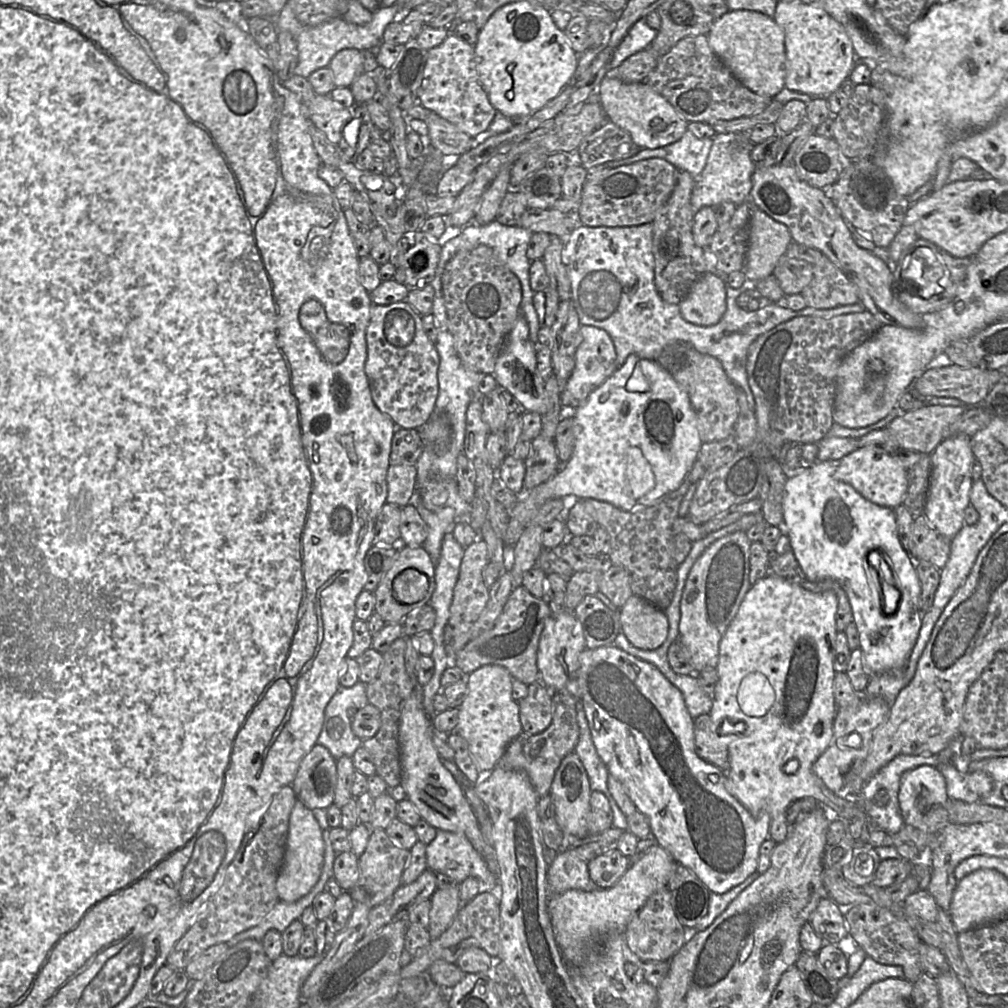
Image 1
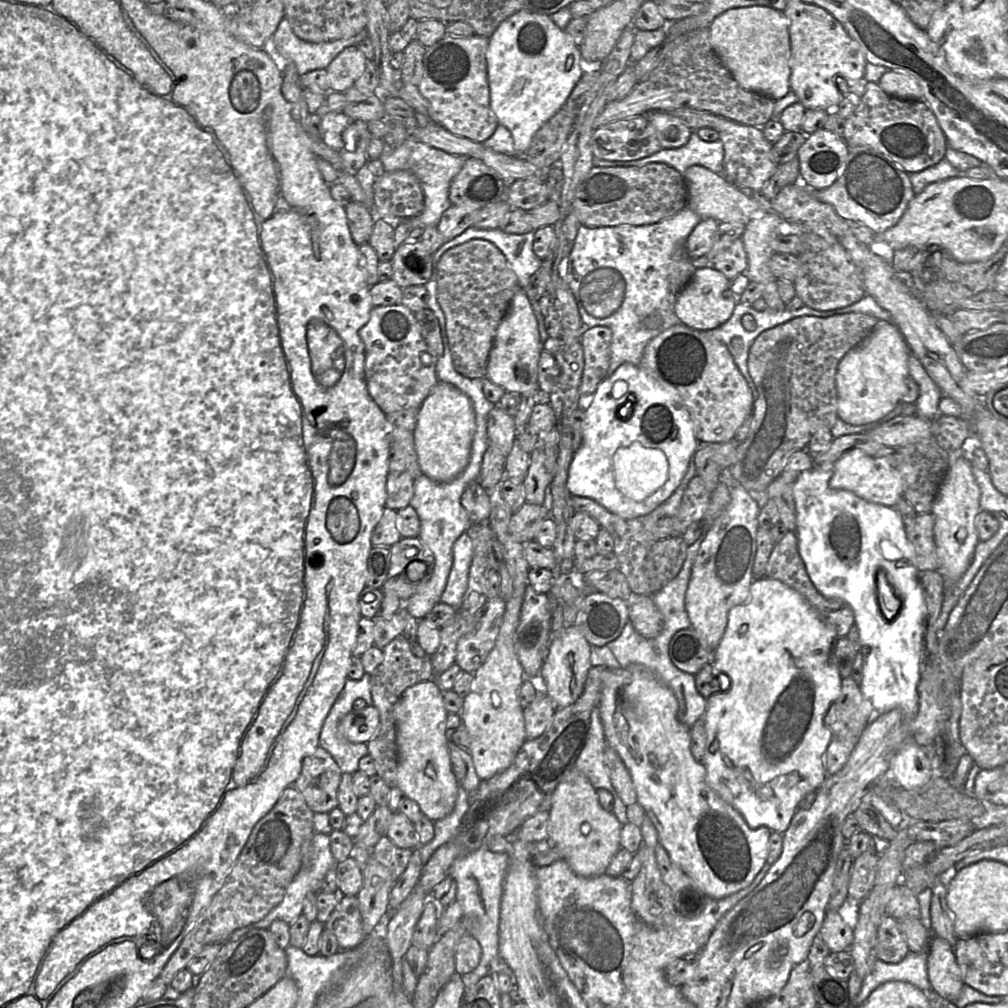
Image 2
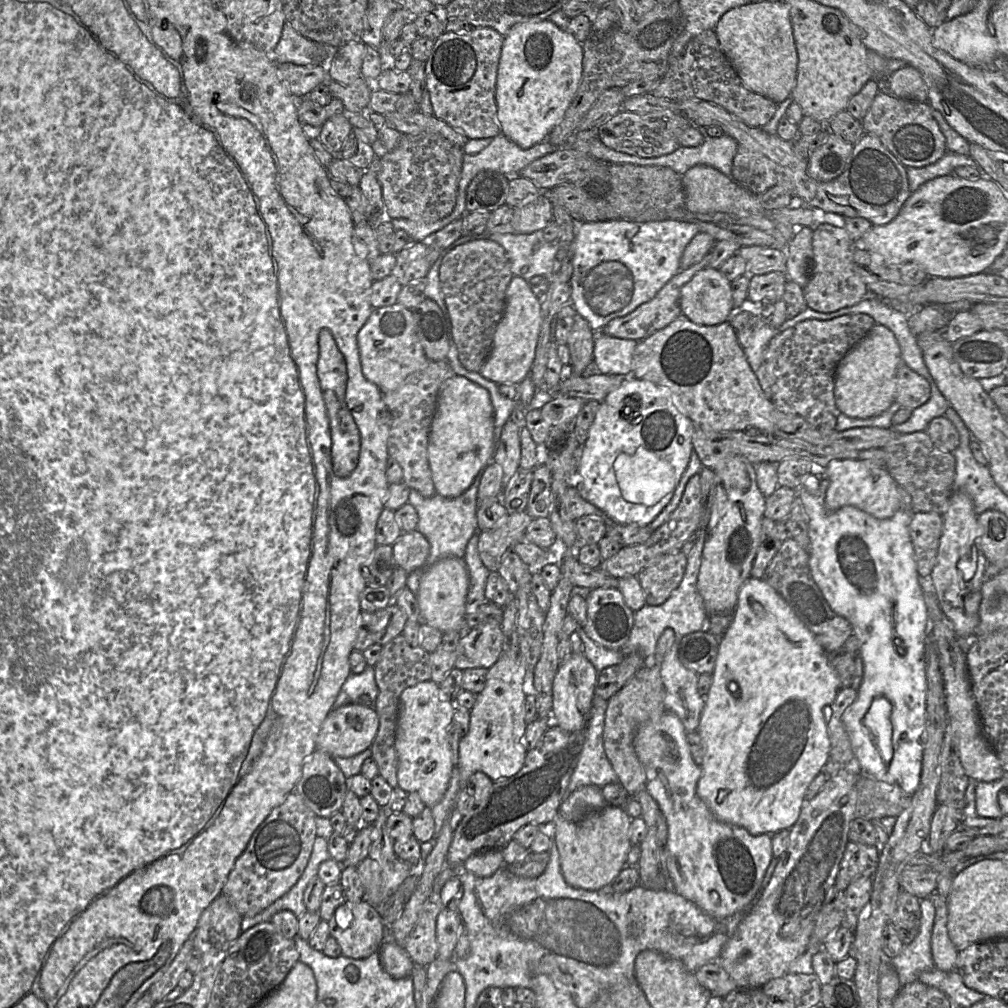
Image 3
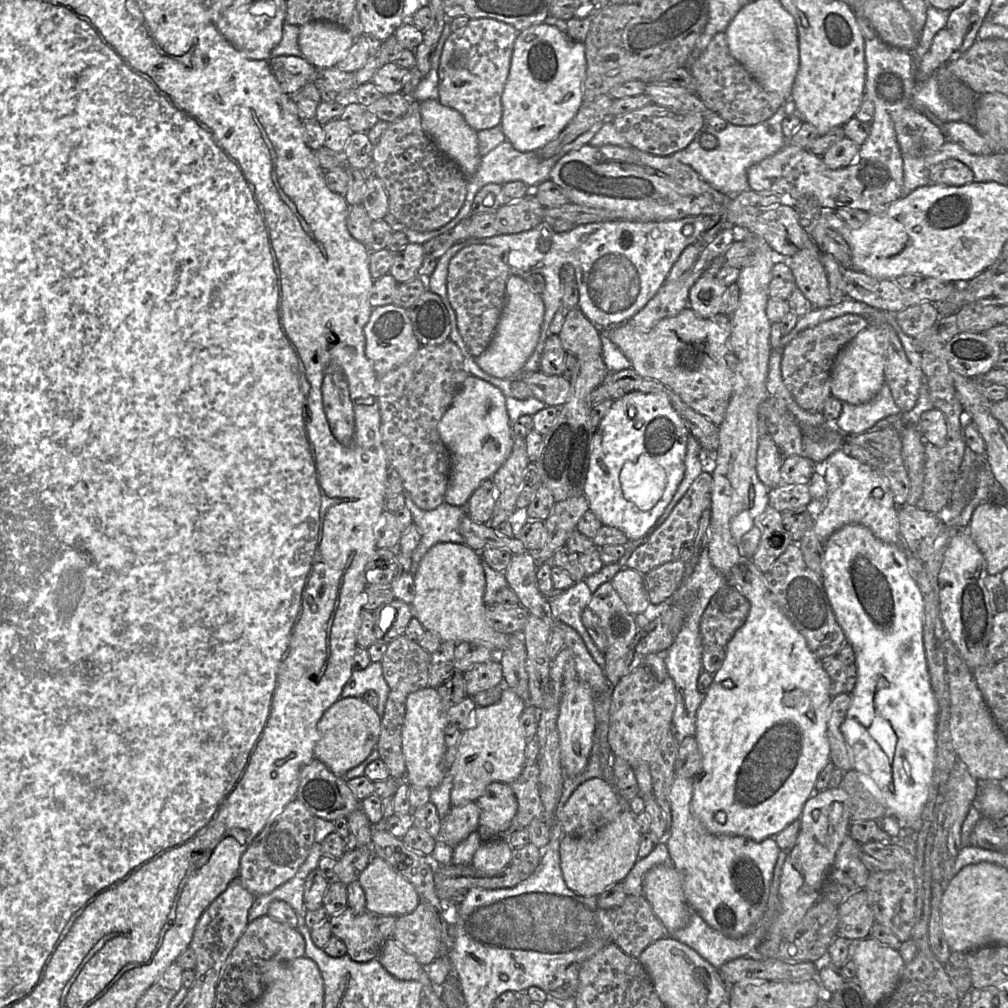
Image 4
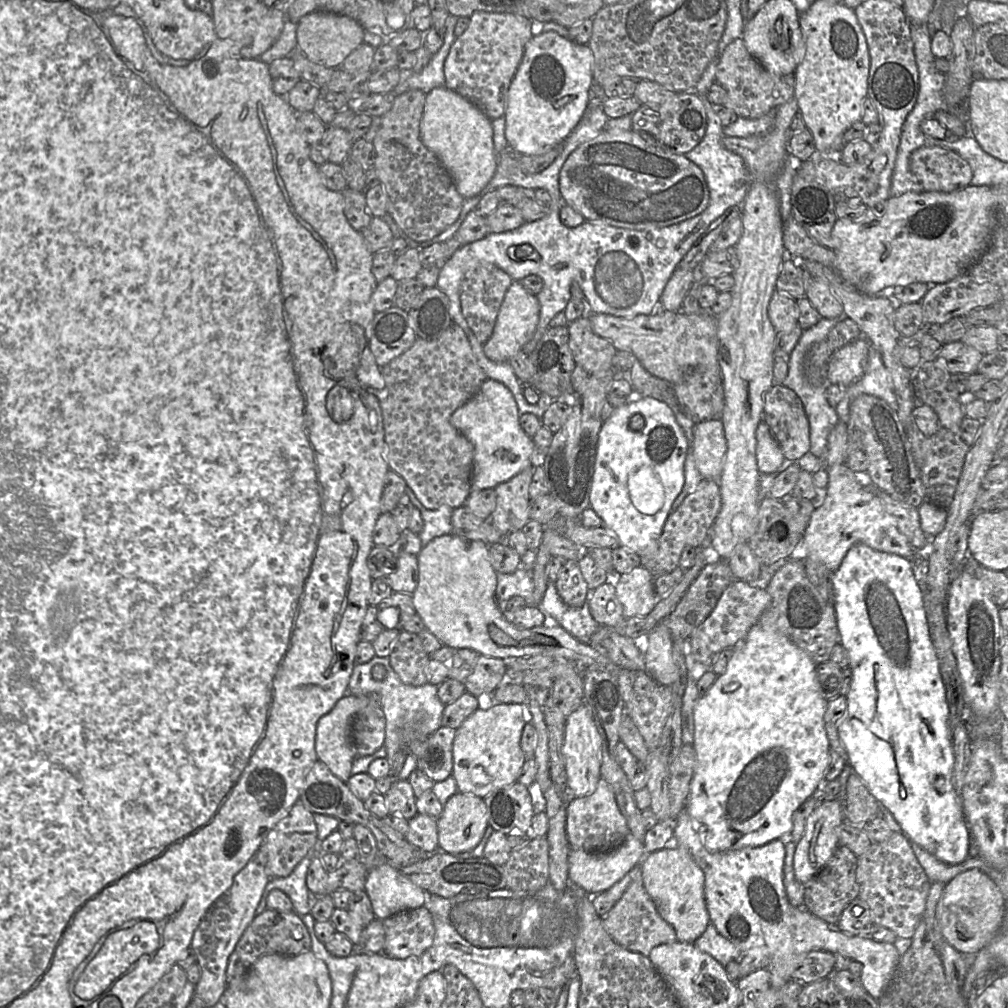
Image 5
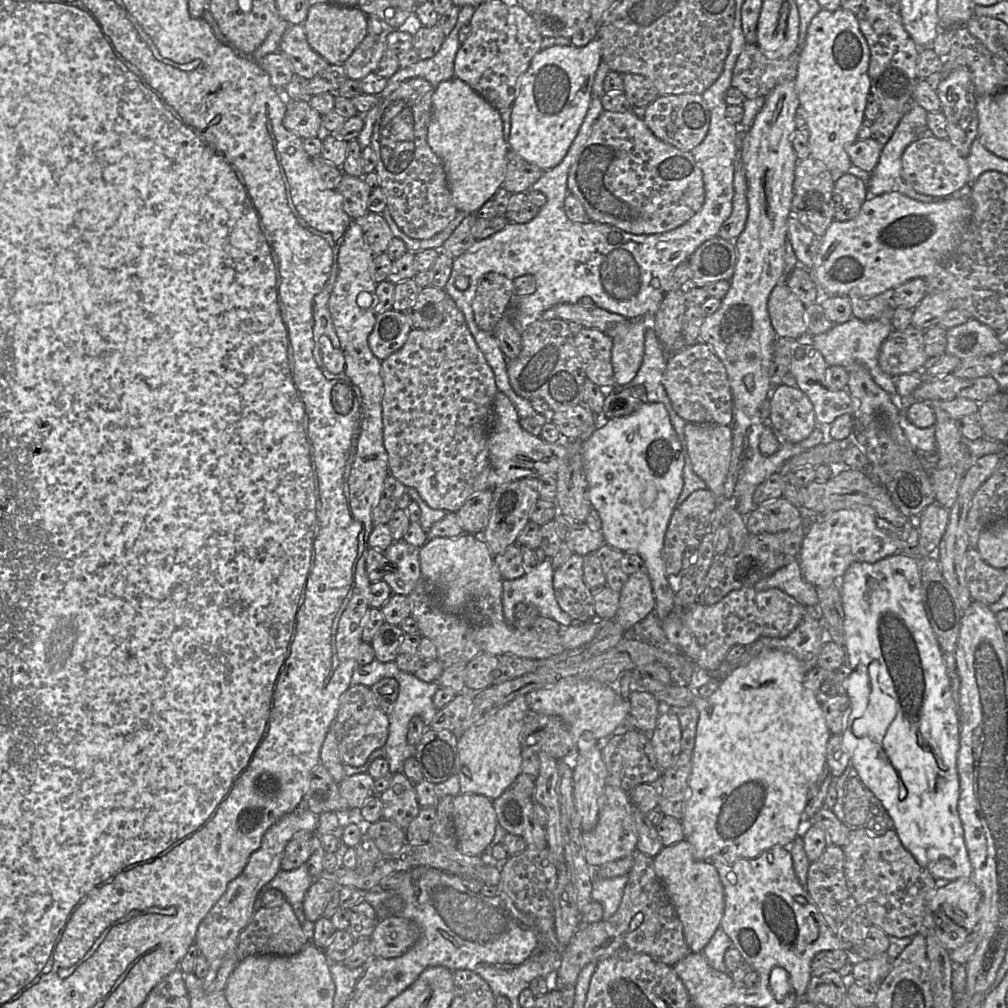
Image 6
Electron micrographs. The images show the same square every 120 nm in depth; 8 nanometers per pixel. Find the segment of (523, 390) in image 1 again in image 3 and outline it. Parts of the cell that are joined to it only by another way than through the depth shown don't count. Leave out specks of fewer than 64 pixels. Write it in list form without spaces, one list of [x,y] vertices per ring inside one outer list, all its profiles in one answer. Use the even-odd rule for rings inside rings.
[[[513,276],[506,290],[503,316],[494,333],[491,352],[479,373],[496,384],[518,385],[529,376],[542,326],[541,301],[533,294],[528,282]]]

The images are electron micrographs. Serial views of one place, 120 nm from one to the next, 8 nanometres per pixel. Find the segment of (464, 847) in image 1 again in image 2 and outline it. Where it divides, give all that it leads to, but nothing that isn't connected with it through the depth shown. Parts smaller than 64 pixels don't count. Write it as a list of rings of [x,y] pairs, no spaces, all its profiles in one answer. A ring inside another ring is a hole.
[[[458,785],[458,796],[453,810],[444,818],[434,822],[434,837],[426,844],[419,846],[421,862],[424,865],[432,854],[443,844],[447,843],[457,834],[462,819],[469,808],[469,793]],[[481,847],[467,855],[457,858],[449,869],[449,875],[457,883],[456,901],[461,905],[463,919],[468,934],[473,936],[482,948],[482,955],[477,967],[461,975],[464,983],[464,995],[482,977],[504,972],[512,975],[511,968],[499,954],[500,903],[503,894],[503,882],[510,864],[506,853],[490,851]]]

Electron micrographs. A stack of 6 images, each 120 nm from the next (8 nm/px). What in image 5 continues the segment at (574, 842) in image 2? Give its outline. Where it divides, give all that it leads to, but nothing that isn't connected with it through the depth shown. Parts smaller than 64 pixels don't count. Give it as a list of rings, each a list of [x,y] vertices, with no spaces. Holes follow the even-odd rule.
[[[629,834],[617,848],[604,852],[592,853],[580,849],[571,848],[568,854],[568,878],[571,886],[584,892],[596,895],[605,892],[616,882],[621,880],[625,874],[643,861],[643,842]]]

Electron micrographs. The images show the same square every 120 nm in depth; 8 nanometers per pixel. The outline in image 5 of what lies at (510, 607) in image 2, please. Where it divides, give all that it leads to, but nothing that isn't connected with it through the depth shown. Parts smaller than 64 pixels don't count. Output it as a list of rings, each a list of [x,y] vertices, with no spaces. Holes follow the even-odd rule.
[[[483,702],[459,728],[453,741],[453,770],[458,792],[473,794],[485,798],[491,792],[516,782],[526,760],[520,747],[525,723],[529,721],[526,714],[526,704]]]

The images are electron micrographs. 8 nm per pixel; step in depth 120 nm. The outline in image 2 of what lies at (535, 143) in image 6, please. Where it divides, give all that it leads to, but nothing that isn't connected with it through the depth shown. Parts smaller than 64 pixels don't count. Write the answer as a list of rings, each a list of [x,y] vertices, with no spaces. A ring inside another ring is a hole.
[[[520,11],[504,20],[489,38],[486,63],[491,109],[498,123],[511,133],[516,156],[522,156],[536,132],[563,107],[583,75],[579,46],[549,16]]]

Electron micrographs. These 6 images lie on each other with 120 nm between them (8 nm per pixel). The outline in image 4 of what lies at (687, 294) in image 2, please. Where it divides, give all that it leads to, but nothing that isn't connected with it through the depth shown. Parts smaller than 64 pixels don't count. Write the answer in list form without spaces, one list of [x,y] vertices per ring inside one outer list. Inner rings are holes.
[[[702,275],[689,291],[689,307],[703,318],[720,314],[727,289],[716,277]]]

